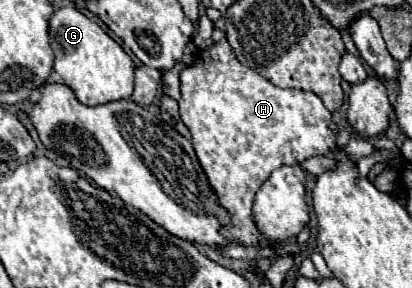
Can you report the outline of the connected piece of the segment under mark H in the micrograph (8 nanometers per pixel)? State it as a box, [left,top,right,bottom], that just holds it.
[180,28,336,248]

